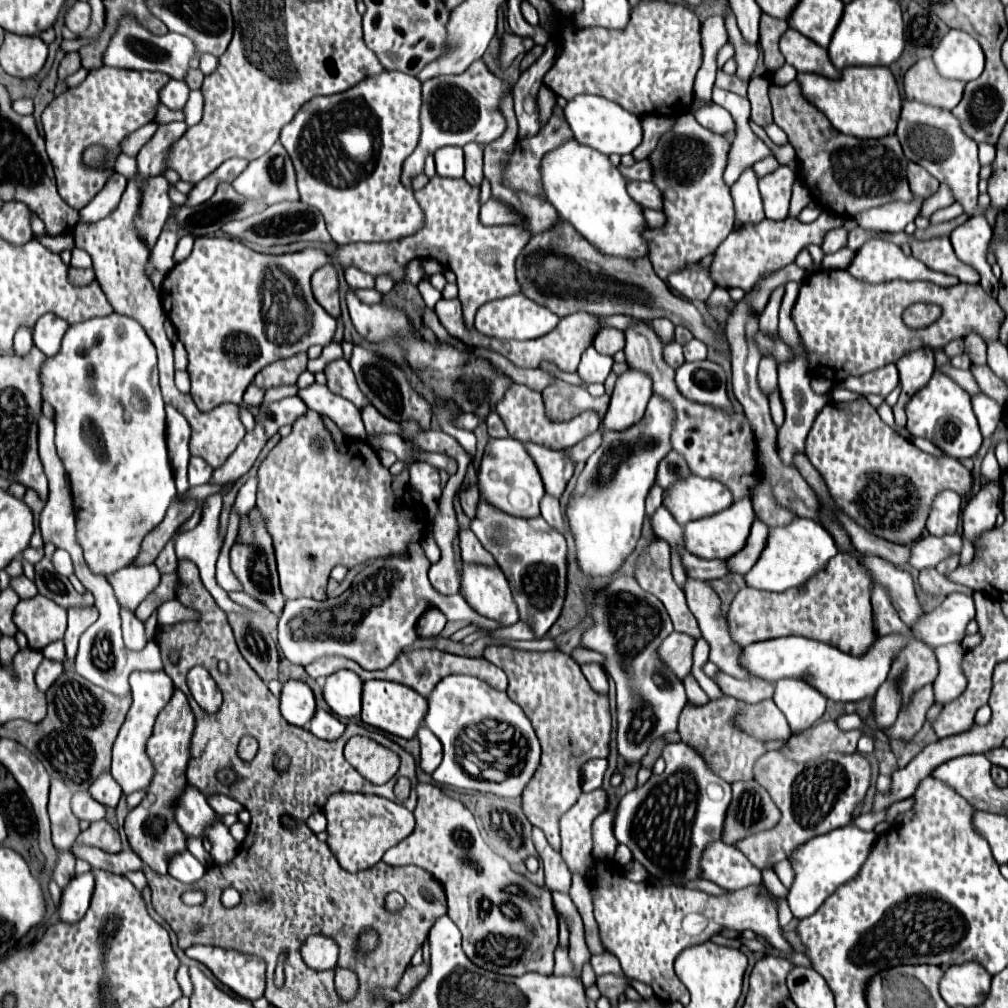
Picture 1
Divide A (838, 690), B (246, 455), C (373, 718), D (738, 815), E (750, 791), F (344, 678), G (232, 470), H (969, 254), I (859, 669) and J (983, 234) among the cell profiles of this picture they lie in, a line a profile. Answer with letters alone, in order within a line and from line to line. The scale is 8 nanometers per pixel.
A I
B G
C
D E
F
H J

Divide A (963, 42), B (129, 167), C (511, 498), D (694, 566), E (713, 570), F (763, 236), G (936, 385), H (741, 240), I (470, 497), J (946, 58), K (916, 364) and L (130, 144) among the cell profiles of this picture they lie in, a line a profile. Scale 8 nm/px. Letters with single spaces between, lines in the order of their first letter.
A J
B
C
D E
F H
G
I
K
L

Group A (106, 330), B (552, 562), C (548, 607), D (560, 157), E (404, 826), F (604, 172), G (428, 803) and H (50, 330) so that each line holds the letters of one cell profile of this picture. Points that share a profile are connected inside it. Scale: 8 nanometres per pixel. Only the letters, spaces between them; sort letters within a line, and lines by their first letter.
A
B C
D F
E
G
H

